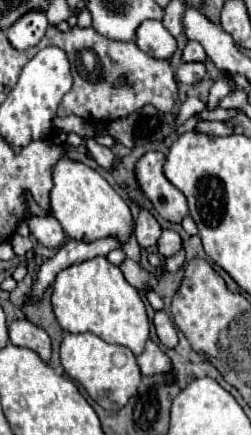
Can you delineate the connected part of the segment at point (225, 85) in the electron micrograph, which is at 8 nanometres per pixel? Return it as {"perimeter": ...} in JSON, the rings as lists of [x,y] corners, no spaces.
{"perimeter":[[[217,79],[211,87],[211,93],[209,93],[209,101],[207,101],[207,109],[209,111],[215,111],[215,105],[219,105],[219,101],[229,95],[231,91],[235,89],[235,85],[231,81],[223,81],[223,79]]]}

